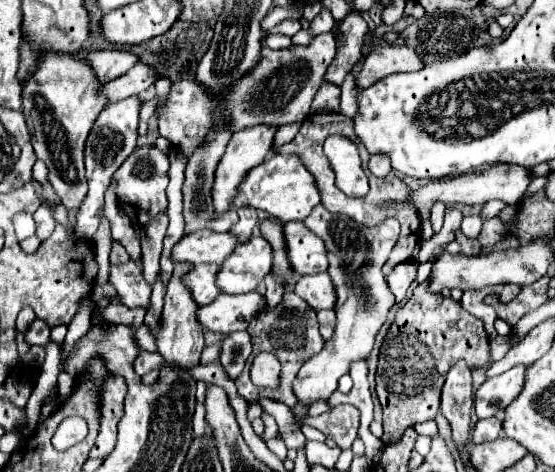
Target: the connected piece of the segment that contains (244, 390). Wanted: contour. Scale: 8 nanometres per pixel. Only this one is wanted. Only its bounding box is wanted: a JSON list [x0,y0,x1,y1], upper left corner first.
[235,292,323,408]

